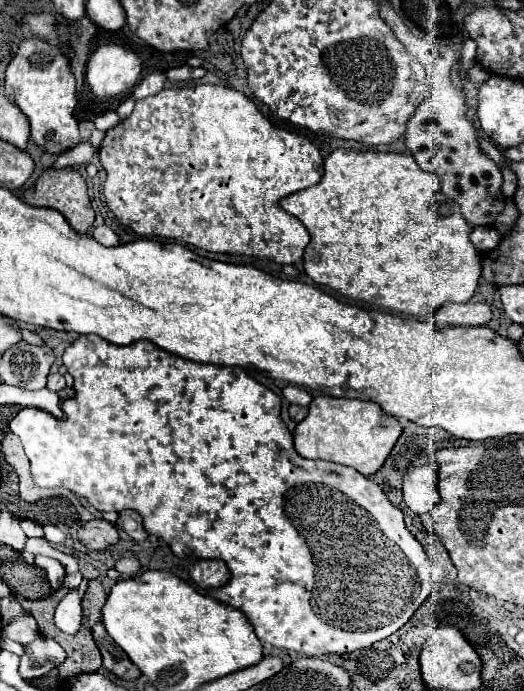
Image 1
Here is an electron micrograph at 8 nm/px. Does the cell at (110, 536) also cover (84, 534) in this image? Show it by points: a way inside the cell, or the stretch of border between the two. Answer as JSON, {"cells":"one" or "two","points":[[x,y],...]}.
{"cells":"one","points":[[97,532]]}

